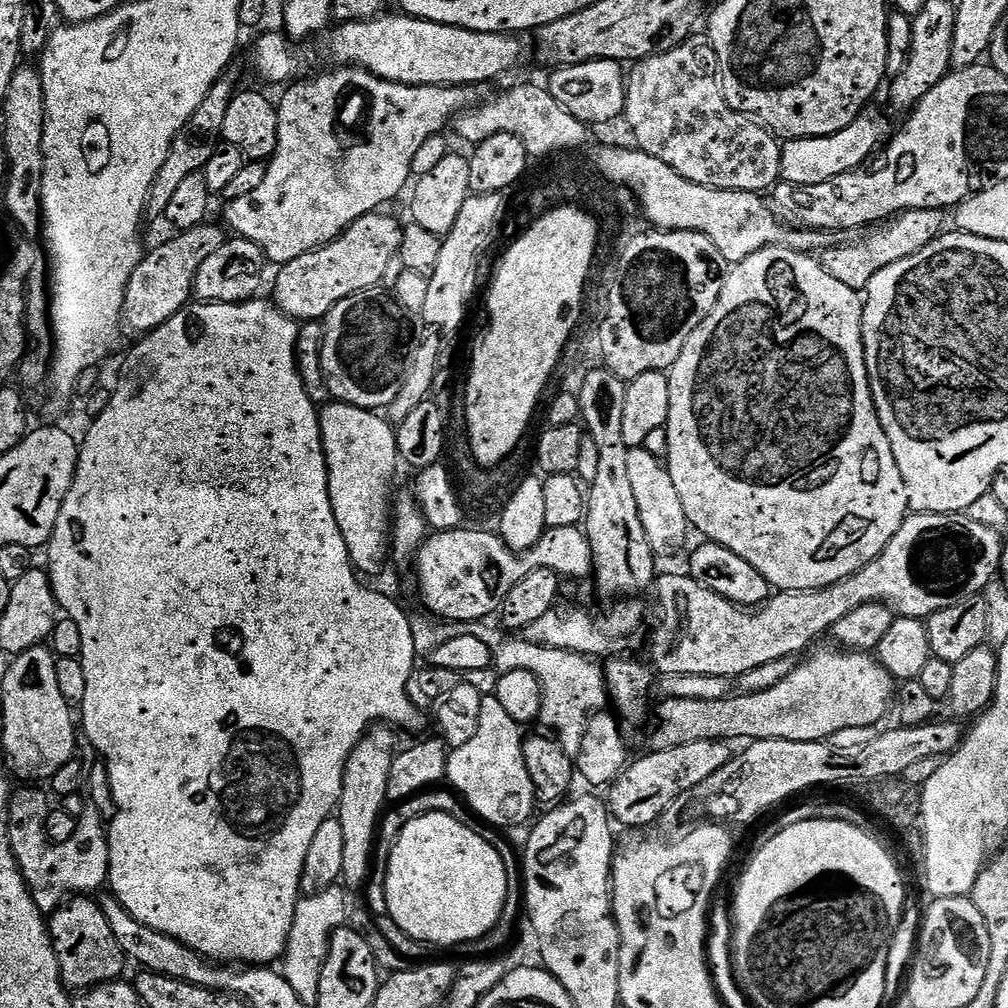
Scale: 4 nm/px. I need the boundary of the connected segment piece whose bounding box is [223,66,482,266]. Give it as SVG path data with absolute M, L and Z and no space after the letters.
M340 66L332 71L336 72L324 72L317 80L304 78L293 83L287 89L289 92L281 100L278 100L276 109L278 114L278 146L276 147L276 153L267 161L266 178L262 178L262 186L258 186L258 190L254 190L254 194L250 194L246 198L230 200L223 205L225 207L225 221L223 220L223 223L226 225L227 231L235 234L241 240L249 240L257 244L264 251L265 261L272 263L273 260L273 265L276 266L294 262L294 258L302 258L302 254L313 252L315 248L321 248L331 240L337 240L355 220L383 209L383 204L390 203L404 187L406 187L405 189L409 187L410 181L413 179L411 167L414 163L414 154L417 154L418 150L425 145L426 140L441 135L445 131L443 128L447 124L449 127L455 117L462 112L477 107L482 100L482 95L480 96L481 89L476 86L445 86L443 88L422 86L421 88L411 88L408 84L395 84L389 80L383 80L374 74L370 74L364 68L355 66Z

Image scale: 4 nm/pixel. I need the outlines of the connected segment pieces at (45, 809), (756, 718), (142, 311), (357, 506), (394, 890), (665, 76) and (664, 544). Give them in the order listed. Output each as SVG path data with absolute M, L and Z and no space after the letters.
M40 786L20 787L13 791L8 811L10 846L14 850L20 873L24 875L24 881L38 910L51 914L61 904L73 898L84 898L89 894L99 893L99 888L103 889L107 885L110 862L108 829L104 816L98 814L96 808L88 806L78 820L74 838L70 838L70 842L55 844L46 834L46 818L50 811L49 793L44 793L40 789L43 787Z
M836 650L840 652L822 652L816 658L811 661L808 660L804 664L795 665L792 672L772 687L770 690L739 693L733 694L729 697L722 699L678 699L676 697L667 697L662 700L662 704L658 710L657 726L653 730L650 736L649 749L653 752L661 752L662 750L670 750L677 746L684 746L687 743L698 741L712 741L723 740L725 742L733 742L732 740L744 740L743 742L751 742L753 740L782 740L782 741L794 741L794 742L812 742L818 741L823 743L828 739L831 739L834 733L838 730L844 729L871 729L870 726L878 723L880 724L888 713L891 711L893 702L895 701L896 693L896 680L895 677L889 674L883 666L881 666L879 659L876 659L873 655L864 652L853 652L851 650Z
M205 222L180 232L173 240L158 245L153 252L151 249L145 255L144 261L130 278L130 286L126 288L123 323L127 327L129 324L139 334L147 334L189 307L196 291L198 269L202 262L206 262L206 258L210 258L210 254L222 250L226 239L225 229L219 223L212 223Z
M329 402L319 409L319 413L322 446L328 467L330 506L334 510L334 518L338 518L338 530L342 530L342 538L346 538L352 567L365 577L376 576L383 570L384 563L387 565L390 560L390 501L394 496L392 479L396 476L398 465L396 433L383 415L367 408Z
M427 812L425 816L419 816L410 821L402 830L402 834L396 840L392 848L392 853L388 859L388 873L386 874L386 902L388 903L388 913L391 923L395 927L401 928L414 942L419 942L425 946L431 944L441 944L448 948L451 944L468 944L471 940L480 940L487 932L492 932L496 928L496 923L504 916L504 907L508 904L508 868L504 865L504 860L500 857L500 852L484 836L476 833L475 827L464 824L460 820L455 820L452 816L444 812Z
M685 42L677 48L661 50L655 56L647 56L631 65L632 73L630 70L626 76L627 92L622 116L624 120L628 119L628 128L636 139L635 147L666 162L666 166L698 186L710 186L714 190L767 193L781 179L781 141L752 117L735 112L728 105L719 79L711 67L708 69L704 65L699 46L692 43Z
M647 447L630 448L626 454L628 476L634 490L634 498L638 502L638 514L642 518L642 530L646 530L646 538L650 538L652 552L658 558L672 556L684 544L690 533L690 525L686 518L686 510L682 510L682 498L678 498L678 490L674 487L674 478L670 478L665 461L660 460Z

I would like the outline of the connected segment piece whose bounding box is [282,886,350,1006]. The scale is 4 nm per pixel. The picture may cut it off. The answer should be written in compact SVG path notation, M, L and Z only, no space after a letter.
M333 886L313 896L304 896L296 903L294 926L290 928L287 948L282 957L282 971L294 994L310 1006L315 1005L318 998L318 982L322 982L322 966L330 950L330 938L334 930L349 923L350 905L343 891L343 887Z

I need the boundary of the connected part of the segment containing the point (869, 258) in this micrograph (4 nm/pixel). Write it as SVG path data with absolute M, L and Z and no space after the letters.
M939 208L901 212L891 223L881 227L877 236L872 236L861 244L837 243L831 248L823 249L818 256L822 270L826 270L826 274L831 274L845 286L857 290L867 289L870 278L874 278L878 270L886 270L886 266L894 266L894 262L902 262L902 258L910 258L918 254L918 250L926 250L930 242L937 240L946 228L944 216L945 213Z

